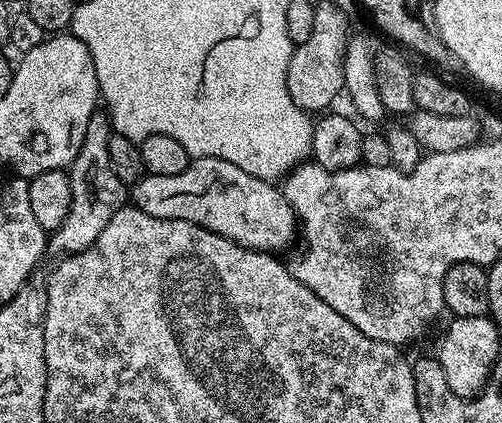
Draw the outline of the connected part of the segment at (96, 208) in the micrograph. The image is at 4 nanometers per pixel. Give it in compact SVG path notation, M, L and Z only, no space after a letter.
M97 113L89 117L89 129L85 129L85 137L81 141L81 149L71 163L69 174L73 201L69 205L69 217L56 231L50 232L46 254L54 257L76 255L93 245L97 237L109 225L113 213L125 206L129 199L129 187L117 177L113 169L113 161L109 157L109 137L113 134L111 120L106 114Z

